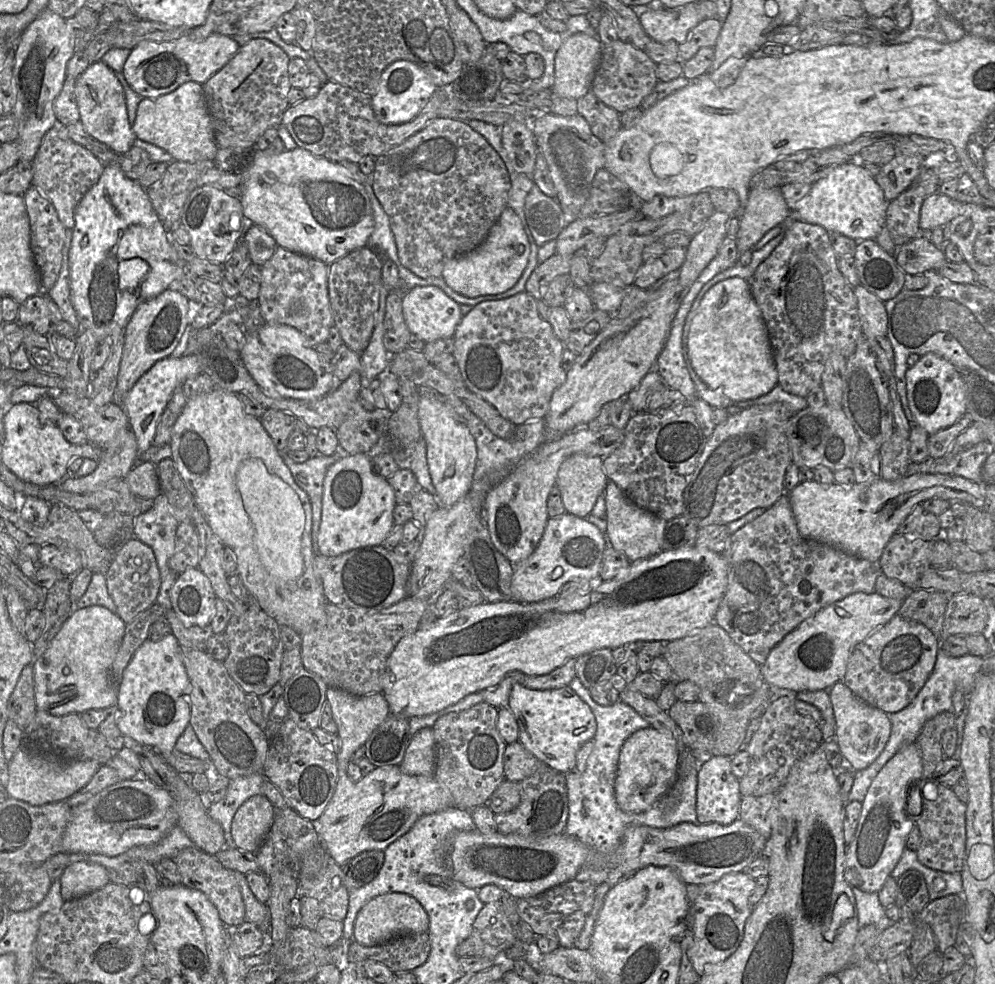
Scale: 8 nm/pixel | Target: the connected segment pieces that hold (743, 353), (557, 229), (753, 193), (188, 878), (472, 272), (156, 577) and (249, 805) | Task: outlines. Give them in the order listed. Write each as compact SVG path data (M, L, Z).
M730 277L705 293L690 327L688 347L693 368L703 382L734 401L758 398L778 384L767 326L747 280Z
M535 184L526 197L525 217L536 245L541 246L537 252L540 264L556 254L556 239L567 225L566 217L562 213L558 201L544 194Z
M780 187L751 188L740 213L740 229L735 239L739 256L751 250L770 229L781 225L789 212Z
M195 846L183 849L173 860L181 875L182 884L205 894L217 909L225 926L233 930L245 921L245 905L234 871L223 867L216 856L205 853Z
M507 206L485 240L475 250L447 261L441 277L455 292L469 298L500 294L518 282L527 266L530 251L530 243L519 217Z
M131 538L120 546L114 552L104 575L108 593L116 606L116 614L125 624L156 603L161 584L160 572L152 549L142 541Z
M263 794L249 797L236 811L231 835L241 851L256 852L263 843L274 818L274 806Z

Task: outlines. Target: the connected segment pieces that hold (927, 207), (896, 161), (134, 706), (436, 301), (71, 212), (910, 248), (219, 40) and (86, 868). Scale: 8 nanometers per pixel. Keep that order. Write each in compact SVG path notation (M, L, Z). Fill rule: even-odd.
M940 193L925 197L919 225L921 230L933 231L937 227L944 227L961 213L962 203Z
M896 154L889 163L880 167L875 181L888 202L913 185L924 168L924 160L915 155Z
M172 633L159 640L147 639L135 651L117 686L117 727L124 736L156 750L164 759L174 748L190 719L190 682L181 659L181 646Z
M434 285L404 290L402 308L410 332L426 343L454 337L463 317L460 304Z
M58 120L44 135L31 164L32 185L52 202L61 223L67 229L72 229L78 203L98 182L105 165L86 147L72 141L68 136L66 126L58 123Z
M921 235L897 247L894 258L901 270L908 275L919 275L929 270L938 271L948 262L944 252Z
M216 33L200 41L189 36L164 42L144 40L131 50L122 73L139 95L144 98L157 98L173 92L189 81L203 85L238 52L239 48L240 45L233 37Z
M78 861L68 865L59 881L64 901L86 896L110 883L105 867L86 861Z

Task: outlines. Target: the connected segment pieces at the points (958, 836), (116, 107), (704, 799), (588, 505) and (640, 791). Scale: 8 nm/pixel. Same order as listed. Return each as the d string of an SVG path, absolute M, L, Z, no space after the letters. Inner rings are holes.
M928 781L921 794L913 811L919 809L918 813L914 814L915 826L920 831L920 845L916 850L919 862L933 870L961 873L966 848L967 804L957 798L952 788L936 781Z
M102 60L92 62L76 79L75 95L80 112L80 122L96 140L114 152L122 154L134 146L136 135L131 129L123 87L114 71Z
M710 755L697 770L696 812L699 824L729 825L739 818L742 797L739 779L732 773L731 758Z
M577 453L567 458L559 469L556 482L566 512L587 518L608 481L602 457Z
M649 726L633 733L623 744L615 778L615 799L625 813L650 809L674 786L679 771L678 743L670 734Z

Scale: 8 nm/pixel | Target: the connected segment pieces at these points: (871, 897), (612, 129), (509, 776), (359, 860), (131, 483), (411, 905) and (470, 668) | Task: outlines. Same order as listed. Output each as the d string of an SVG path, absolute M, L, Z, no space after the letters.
M852 887L856 901L859 929L867 925L875 925L884 931L895 922L886 916L885 910L876 892L864 892L858 887Z
M591 90L577 100L577 110L603 143L611 140L621 129L620 114L605 105Z
M518 740L507 744L503 757L504 779L519 783L532 775L540 764L544 763L537 760Z
M367 850L351 858L342 867L344 884L350 892L371 882L384 863L382 850Z
M138 461L124 481L136 497L154 499L161 493L156 466L151 462Z
M392 892L373 898L361 908L354 923L353 940L371 947L401 935L428 932L428 929L429 917L422 905L406 893Z
M695 546L675 550L664 550L657 554L631 563L630 567L616 578L604 581L597 589L590 590L585 595L569 596L567 598L553 597L539 602L519 603L516 601L484 602L474 607L463 607L461 610L440 618L437 618L426 628L419 627L414 633L402 638L387 661L385 672L385 685L382 694L388 703L390 714L410 718L423 716L440 711L471 693L477 693L497 685L508 673L519 672L527 676L540 676L552 672L562 666L568 659L592 652L594 650L609 648L615 649L621 646L632 646L637 641L662 641L669 642L683 638L699 631L712 622L720 602L725 594L728 583L728 564L725 556L711 550Z

